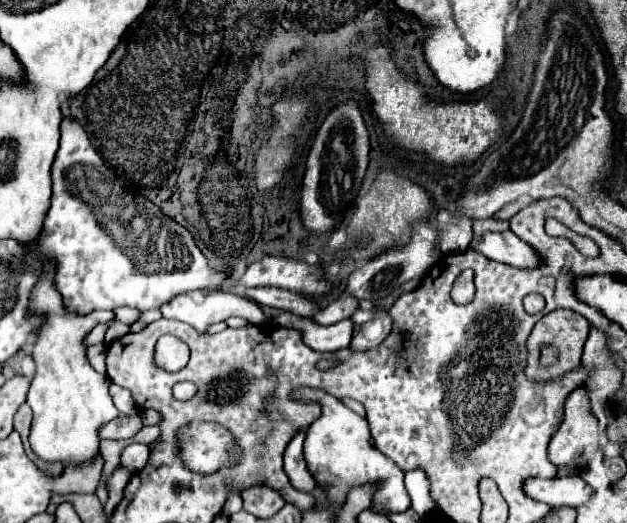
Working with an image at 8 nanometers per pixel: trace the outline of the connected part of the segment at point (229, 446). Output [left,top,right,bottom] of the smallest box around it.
[179,423,239,475]

